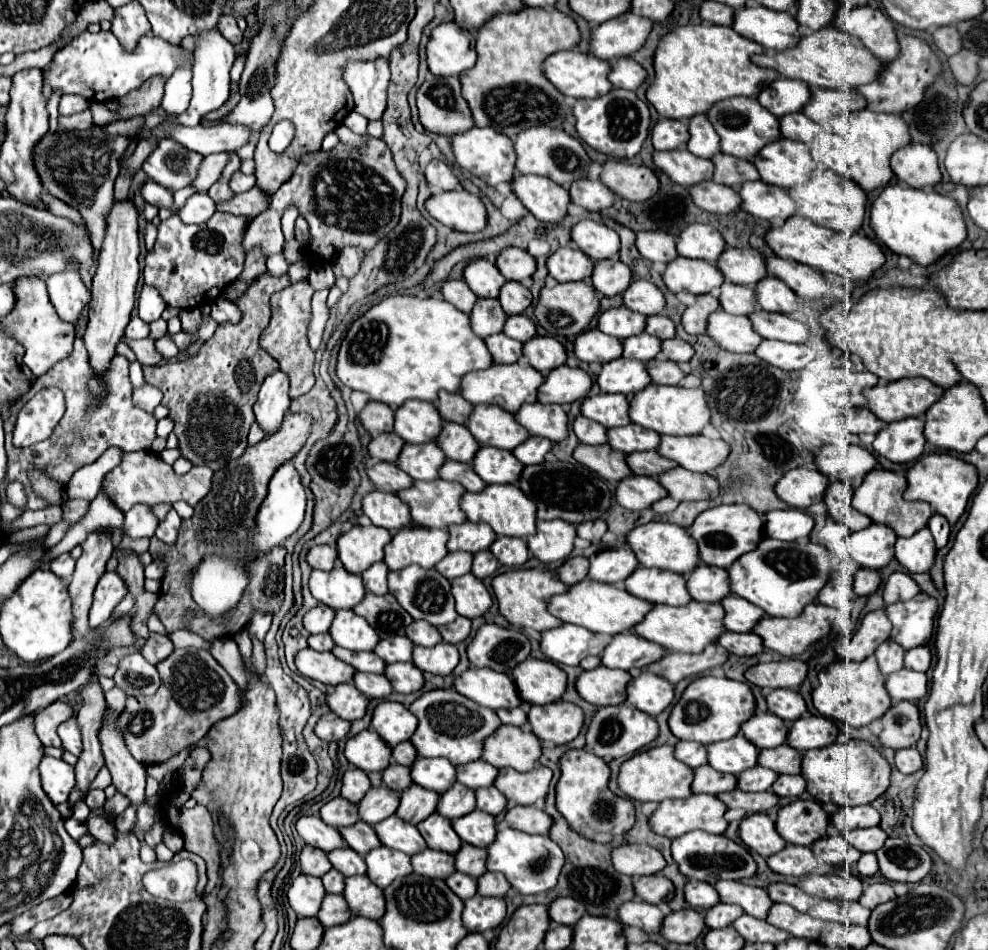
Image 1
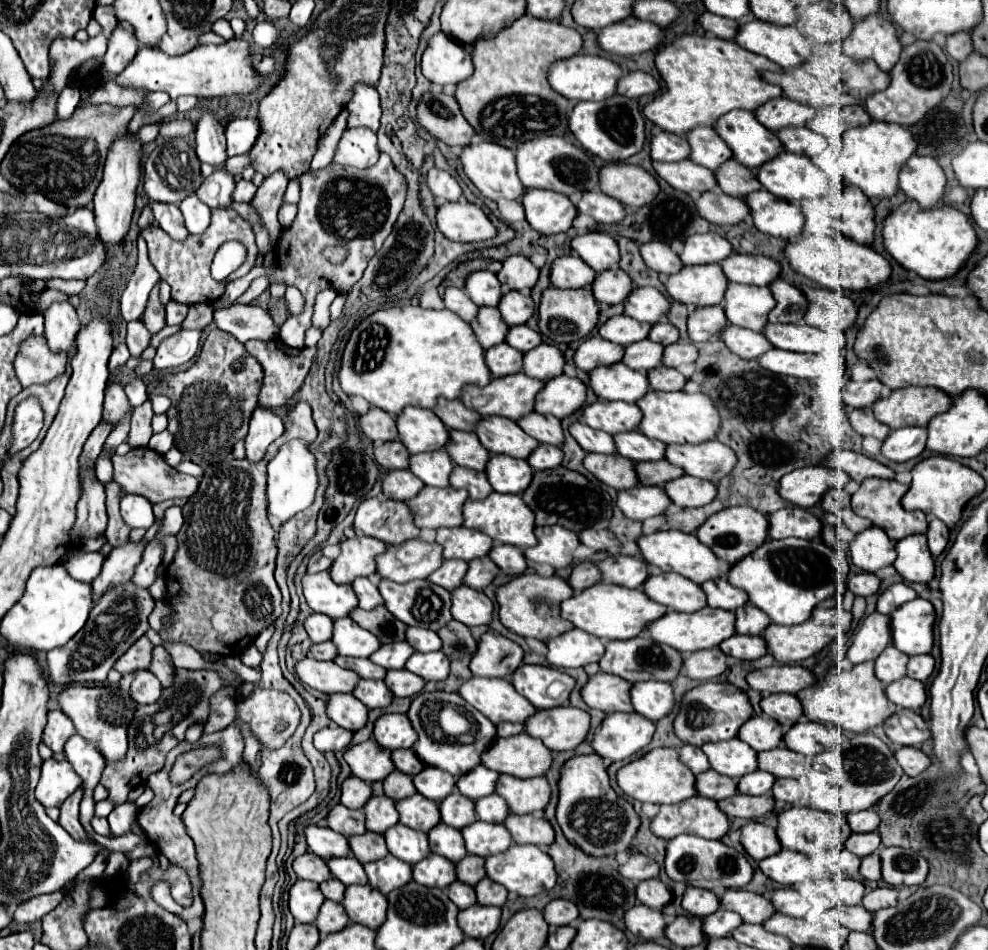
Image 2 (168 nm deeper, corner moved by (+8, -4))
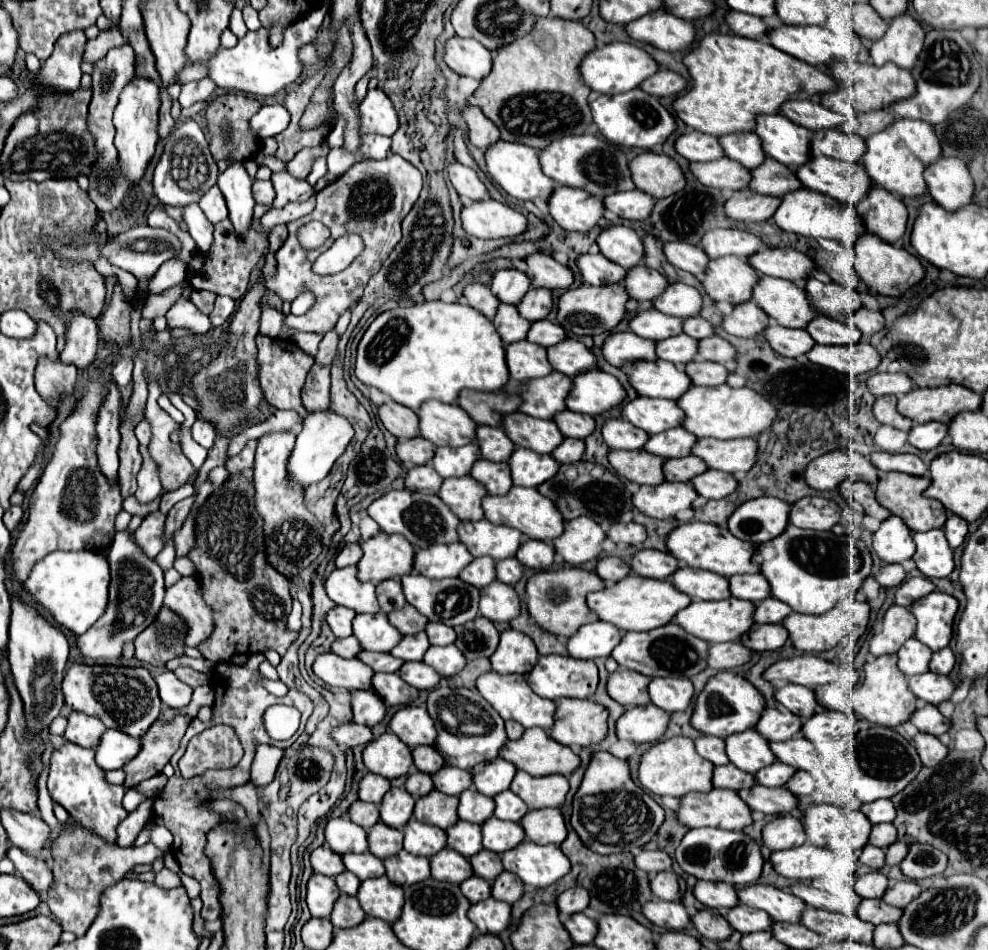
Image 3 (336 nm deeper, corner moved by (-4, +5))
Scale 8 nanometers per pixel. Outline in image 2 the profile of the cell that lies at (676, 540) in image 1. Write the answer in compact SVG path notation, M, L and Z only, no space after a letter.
M667 530L667 532L653 532L647 536L641 536L637 540L643 560L651 566L661 568L663 572L677 572L689 580L693 580L695 584L703 584L707 580L715 580L721 578L729 572L729 564L723 562L721 558L717 558L713 554L713 550L709 550L709 546L705 546L703 542L699 542L697 536L693 534L685 534L679 530Z

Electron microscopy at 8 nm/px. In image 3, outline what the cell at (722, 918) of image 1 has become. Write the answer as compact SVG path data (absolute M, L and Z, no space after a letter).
M737 905L725 913L725 919L729 925L739 931L739 933L755 933L755 931L765 931L773 923L767 913L761 909L753 909L747 905Z

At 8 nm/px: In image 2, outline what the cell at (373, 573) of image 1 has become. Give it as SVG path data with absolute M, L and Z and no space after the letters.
M357 578L353 582L353 590L355 590L355 594L359 598L359 606L363 610L373 610L375 606L383 604L383 596L379 594L377 586L369 578Z

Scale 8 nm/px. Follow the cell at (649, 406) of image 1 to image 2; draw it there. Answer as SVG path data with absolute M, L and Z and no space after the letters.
M649 392L641 402L637 402L643 410L643 422L639 424L639 432L649 438L661 440L665 444L701 444L707 440L715 440L721 428L721 414L715 402L707 394L687 394L687 392Z

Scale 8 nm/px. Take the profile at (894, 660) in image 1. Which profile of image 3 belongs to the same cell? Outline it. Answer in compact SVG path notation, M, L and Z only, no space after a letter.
M915 637L907 639L903 643L903 647L899 649L897 657L897 667L901 669L903 675L911 677L911 675L919 675L919 673L927 673L929 671L929 659L931 659L933 651L929 647L925 647L921 641L917 641Z

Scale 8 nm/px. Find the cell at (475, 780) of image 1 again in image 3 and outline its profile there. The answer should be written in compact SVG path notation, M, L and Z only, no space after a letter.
M495 757L489 763L481 763L473 767L473 785L479 793L487 797L495 797L497 793L509 789L517 767L501 757Z

